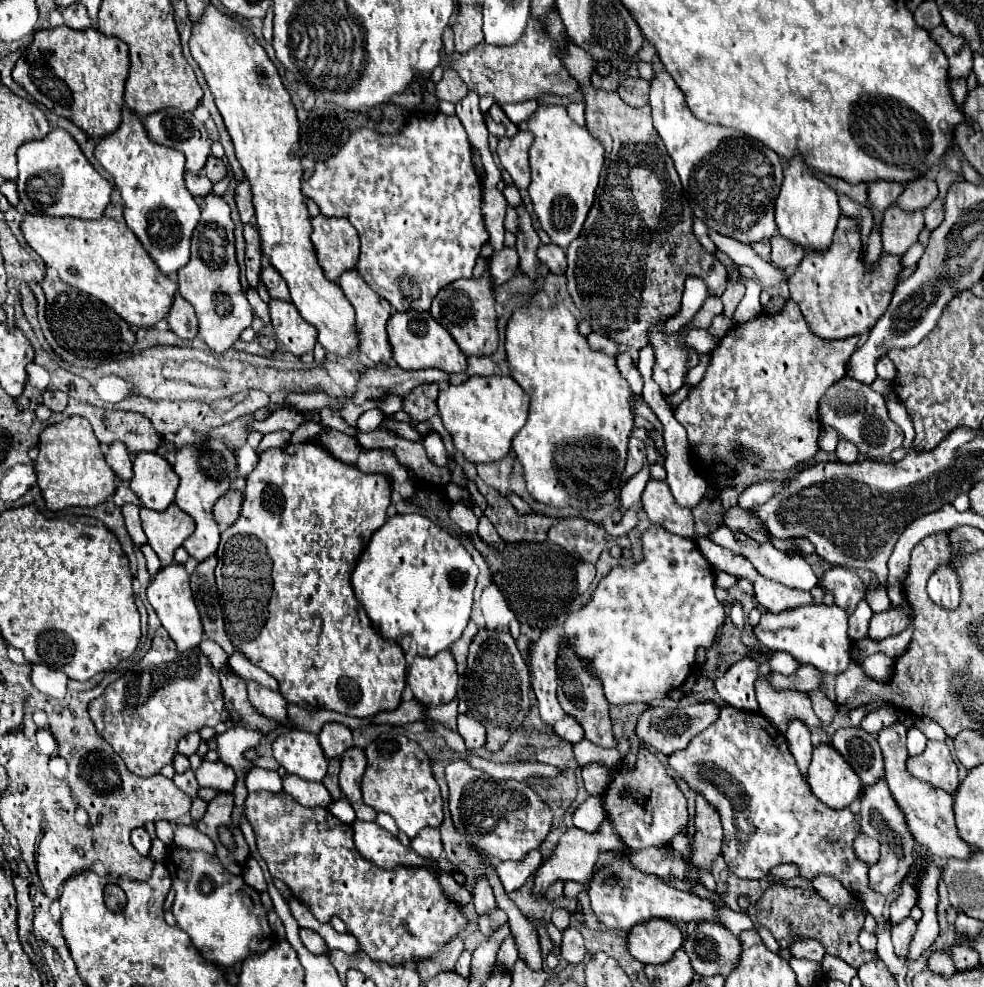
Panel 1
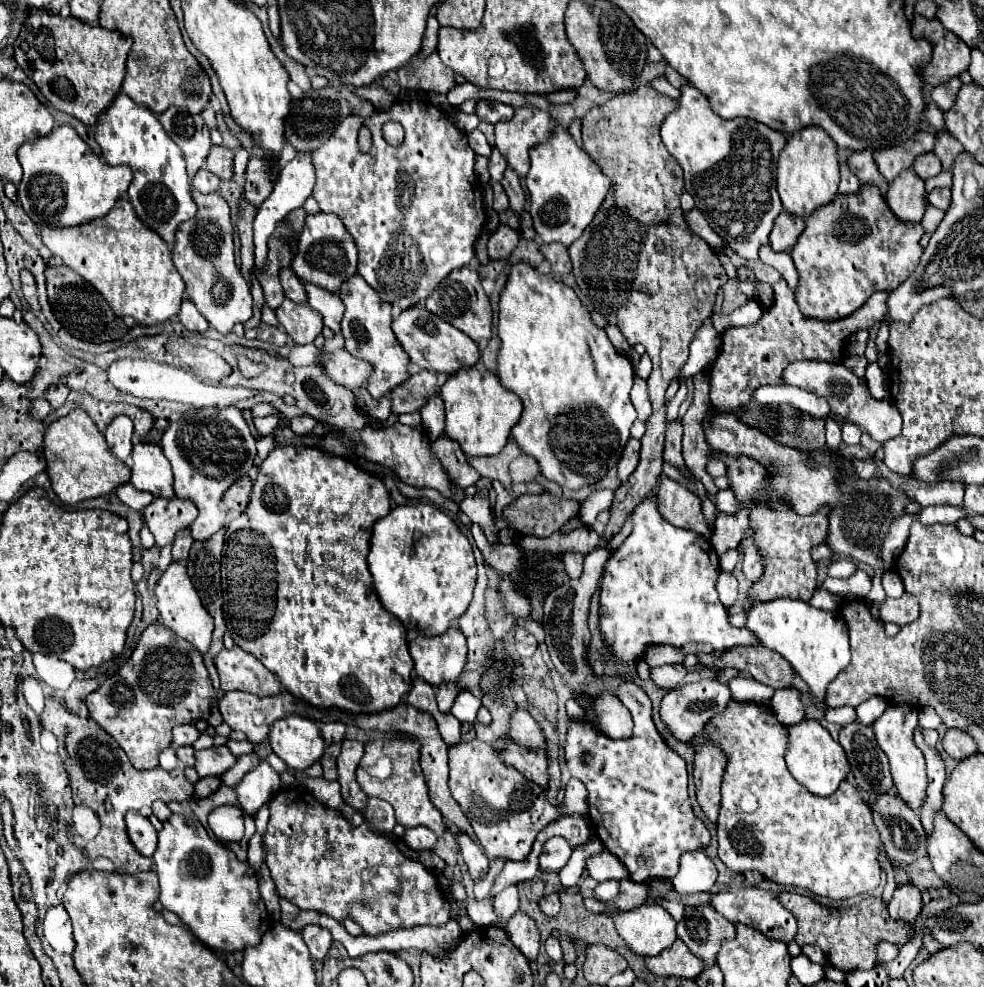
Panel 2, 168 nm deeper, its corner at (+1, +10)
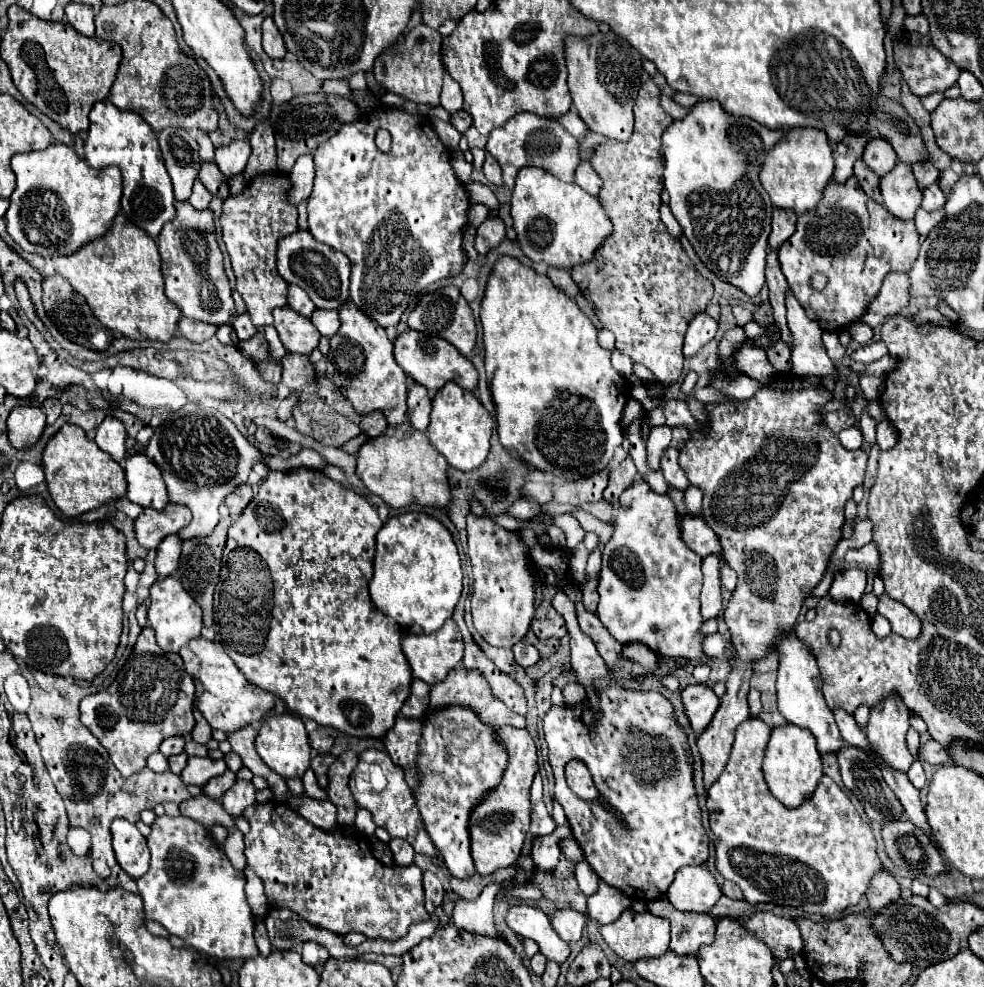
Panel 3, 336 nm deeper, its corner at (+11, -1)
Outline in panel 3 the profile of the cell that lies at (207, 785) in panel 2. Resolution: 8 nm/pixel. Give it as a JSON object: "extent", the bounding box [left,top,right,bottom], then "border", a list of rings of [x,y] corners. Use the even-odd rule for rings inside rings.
{"extent":[203,769,235,799],"border":[[[227,769],[227,773],[211,779],[207,785],[203,785],[203,795],[211,799],[221,799],[221,795],[235,783],[235,773]]]}

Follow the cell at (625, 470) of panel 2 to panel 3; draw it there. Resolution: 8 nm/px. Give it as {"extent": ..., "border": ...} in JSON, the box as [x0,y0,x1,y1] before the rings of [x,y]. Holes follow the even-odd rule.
{"extent":[603,457,637,503],"border":[[[627,457],[625,461],[621,461],[619,469],[609,475],[609,485],[607,485],[605,493],[603,493],[603,497],[605,497],[609,503],[617,503],[619,495],[635,481],[635,475],[637,475],[635,463],[633,463],[631,457]]]}

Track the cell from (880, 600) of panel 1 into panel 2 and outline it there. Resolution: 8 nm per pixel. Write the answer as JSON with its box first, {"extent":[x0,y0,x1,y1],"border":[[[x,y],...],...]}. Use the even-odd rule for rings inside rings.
{"extent":[823,568,871,598],"border":[[[857,568],[857,572],[853,576],[849,576],[847,580],[839,580],[839,578],[827,578],[823,582],[823,588],[827,588],[829,592],[837,594],[839,598],[865,598],[871,590],[871,578]]]}

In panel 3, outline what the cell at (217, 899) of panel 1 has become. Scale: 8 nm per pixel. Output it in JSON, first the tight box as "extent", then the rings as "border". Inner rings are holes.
{"extent":[137,815,259,959],"border":[[[183,815],[157,817],[151,825],[151,833],[147,835],[147,845],[151,849],[151,865],[149,871],[137,879],[147,919],[161,923],[171,935],[185,939],[186,945],[217,959],[249,959],[259,955],[253,939],[255,921],[245,897],[245,875],[243,871],[233,869],[217,845],[207,839],[207,829],[203,825]]]}

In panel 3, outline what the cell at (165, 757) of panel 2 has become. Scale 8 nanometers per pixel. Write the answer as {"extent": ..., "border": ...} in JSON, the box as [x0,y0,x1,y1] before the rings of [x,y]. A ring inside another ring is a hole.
{"extent":[147,753,169,773],"border":[[[155,753],[155,755],[151,755],[151,757],[147,759],[147,767],[149,767],[151,771],[155,771],[155,773],[163,773],[163,771],[169,769],[167,757],[163,757],[161,753]]]}

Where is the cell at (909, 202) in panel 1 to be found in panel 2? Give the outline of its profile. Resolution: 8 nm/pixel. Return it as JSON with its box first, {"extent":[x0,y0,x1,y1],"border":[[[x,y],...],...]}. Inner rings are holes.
{"extent":[913,152,941,178],"border":[[[929,152],[929,154],[921,154],[921,158],[917,158],[917,162],[913,164],[913,170],[923,178],[933,178],[941,172],[941,162],[939,158],[935,156],[935,152]]]}

